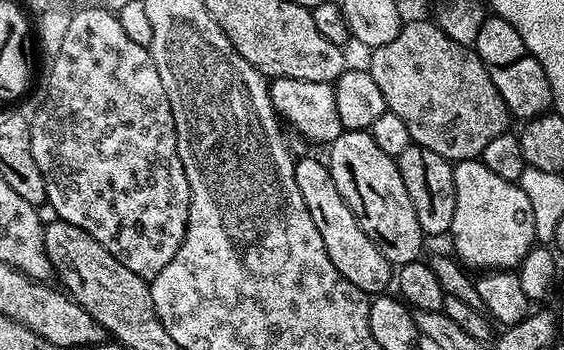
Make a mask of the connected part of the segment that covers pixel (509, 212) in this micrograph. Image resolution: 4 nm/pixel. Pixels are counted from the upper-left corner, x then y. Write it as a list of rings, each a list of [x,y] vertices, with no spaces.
[[[478,159],[471,161],[458,161],[454,165],[454,219],[450,230],[450,238],[455,256],[465,266],[480,269],[483,265],[490,267],[516,267],[524,261],[525,257],[537,244],[535,233],[534,210],[526,193],[520,189],[515,181],[501,179],[494,175],[490,167],[483,165]]]

